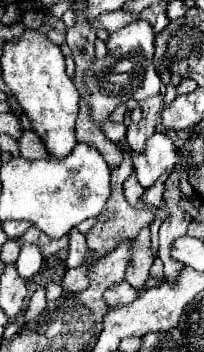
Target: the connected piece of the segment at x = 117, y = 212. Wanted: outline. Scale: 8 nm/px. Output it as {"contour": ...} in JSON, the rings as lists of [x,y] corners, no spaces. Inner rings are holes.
{"contour":[[[124,149],[124,159],[122,159],[122,165],[118,169],[112,171],[112,195],[106,203],[106,211],[110,213],[110,219],[108,221],[100,221],[88,235],[86,235],[86,243],[92,251],[98,251],[102,255],[114,251],[124,239],[132,239],[140,233],[140,229],[148,227],[154,219],[154,213],[152,211],[139,211],[134,209],[126,199],[124,199],[124,189],[122,189],[122,183],[128,179],[128,175],[132,173],[132,155]]]}

